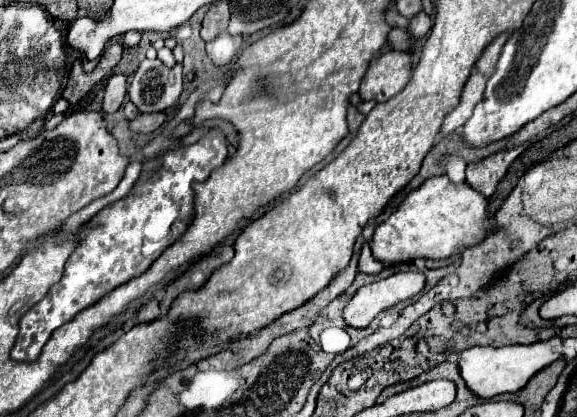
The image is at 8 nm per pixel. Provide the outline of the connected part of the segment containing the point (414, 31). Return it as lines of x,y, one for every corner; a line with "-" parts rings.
420,12
418,16
414,16
414,18
410,20
408,28
410,28
410,34
412,34
414,38
424,38
424,36
428,36
430,30
432,30
432,20
430,20
430,16
428,16
426,12

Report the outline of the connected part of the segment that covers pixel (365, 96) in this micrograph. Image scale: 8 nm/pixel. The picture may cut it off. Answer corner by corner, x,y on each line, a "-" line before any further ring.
386,52
374,58
362,78
360,96
362,100
386,102
396,96
412,78
412,60
408,52

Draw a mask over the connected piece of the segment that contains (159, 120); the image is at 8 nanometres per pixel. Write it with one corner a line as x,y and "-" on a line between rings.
152,112
152,114
138,114
134,120
130,120
130,130
132,132
142,132
142,134
150,134
156,132
166,120
164,112

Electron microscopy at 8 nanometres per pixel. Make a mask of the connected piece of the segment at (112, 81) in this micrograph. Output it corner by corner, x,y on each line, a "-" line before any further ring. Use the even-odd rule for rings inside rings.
112,74
104,88
104,102
102,102
104,112
114,114
122,106
124,96
126,96
126,74

